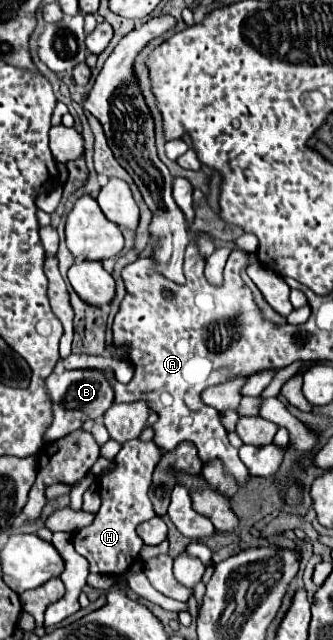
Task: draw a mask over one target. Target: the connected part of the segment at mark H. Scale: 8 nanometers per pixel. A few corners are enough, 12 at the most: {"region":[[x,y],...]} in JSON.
{"region":[[127,440],[97,478],[101,508],[73,534],[89,572],[121,576],[153,518],[147,488],[163,452]]}

